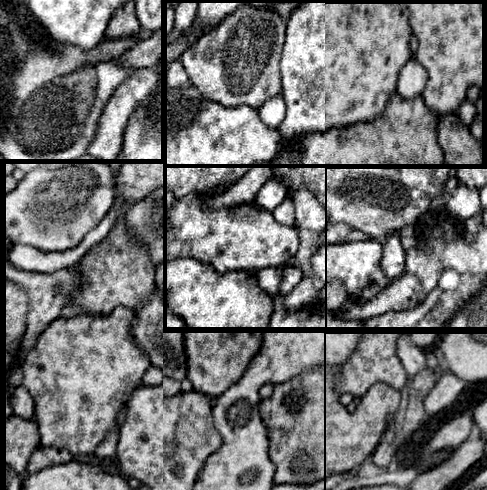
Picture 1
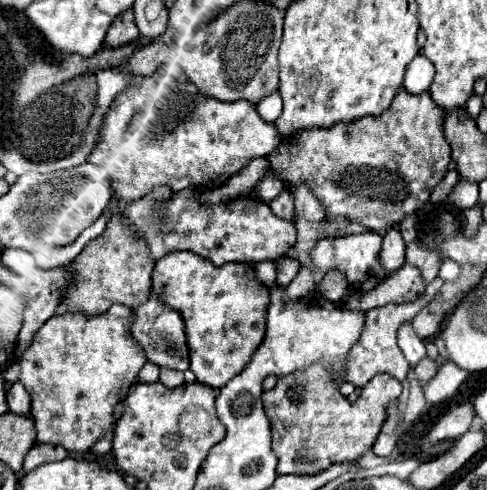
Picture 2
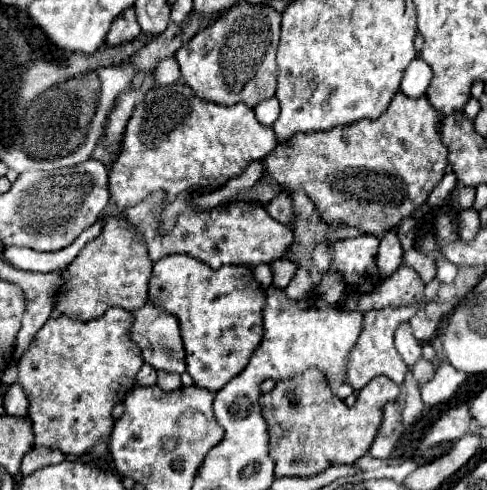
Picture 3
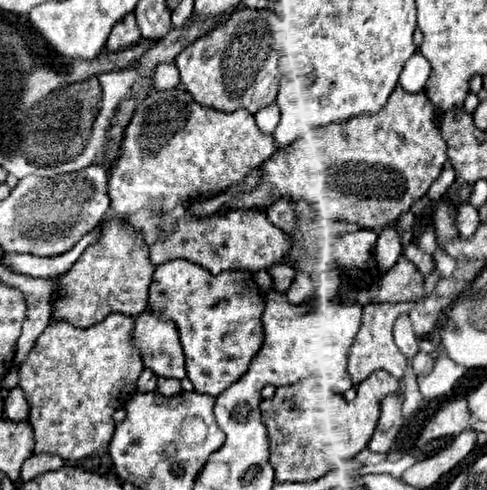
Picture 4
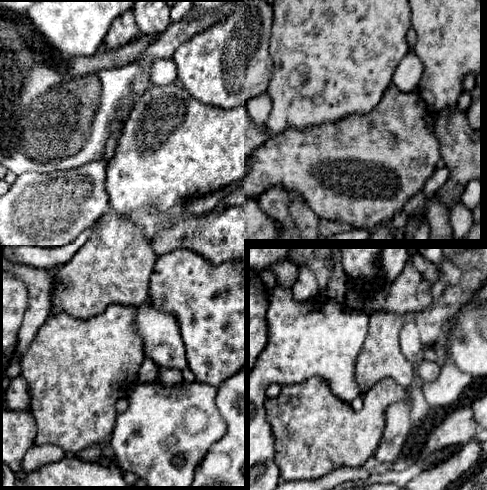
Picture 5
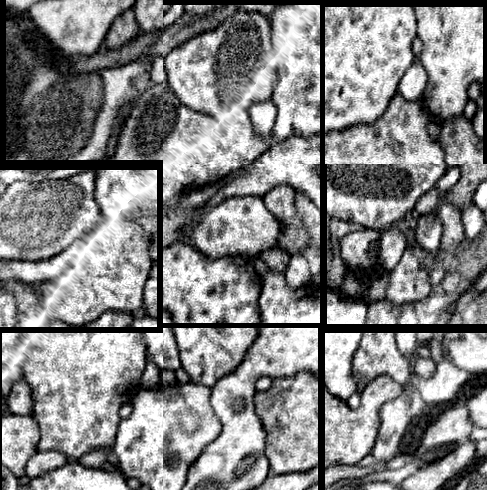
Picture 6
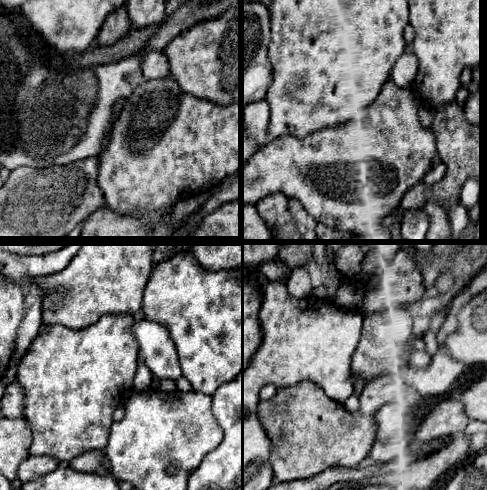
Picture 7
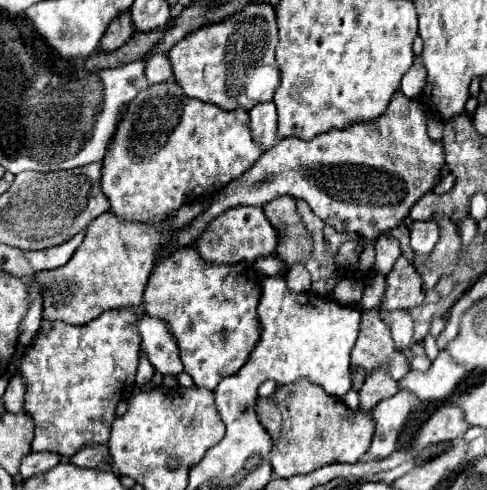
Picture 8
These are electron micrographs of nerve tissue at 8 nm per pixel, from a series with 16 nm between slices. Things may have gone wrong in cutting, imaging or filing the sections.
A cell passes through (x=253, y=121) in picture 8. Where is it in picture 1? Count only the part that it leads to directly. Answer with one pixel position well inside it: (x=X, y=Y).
(x=274, y=111)

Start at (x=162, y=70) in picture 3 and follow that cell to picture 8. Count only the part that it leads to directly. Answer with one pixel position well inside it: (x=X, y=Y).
(x=159, y=70)

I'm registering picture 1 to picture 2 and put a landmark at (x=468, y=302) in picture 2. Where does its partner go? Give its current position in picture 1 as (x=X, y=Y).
(x=468, y=310)

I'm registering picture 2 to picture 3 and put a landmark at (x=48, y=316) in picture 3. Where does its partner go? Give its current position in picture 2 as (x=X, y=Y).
(x=50, y=313)

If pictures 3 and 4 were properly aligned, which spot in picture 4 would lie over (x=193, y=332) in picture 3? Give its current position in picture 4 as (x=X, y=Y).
(x=194, y=337)

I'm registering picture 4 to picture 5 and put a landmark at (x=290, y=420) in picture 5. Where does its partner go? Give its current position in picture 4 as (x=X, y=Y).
(x=285, y=421)

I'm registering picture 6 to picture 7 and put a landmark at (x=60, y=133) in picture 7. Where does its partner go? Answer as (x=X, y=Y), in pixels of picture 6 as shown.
(x=67, y=137)

